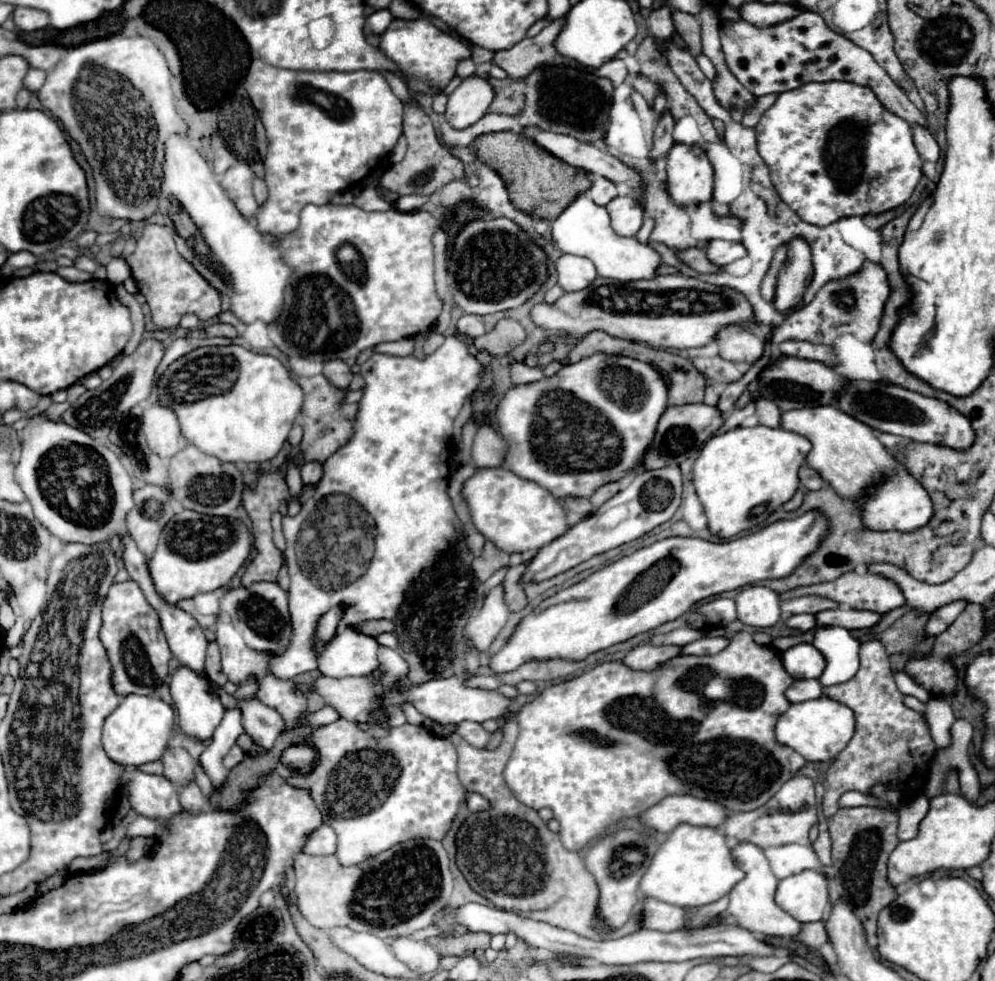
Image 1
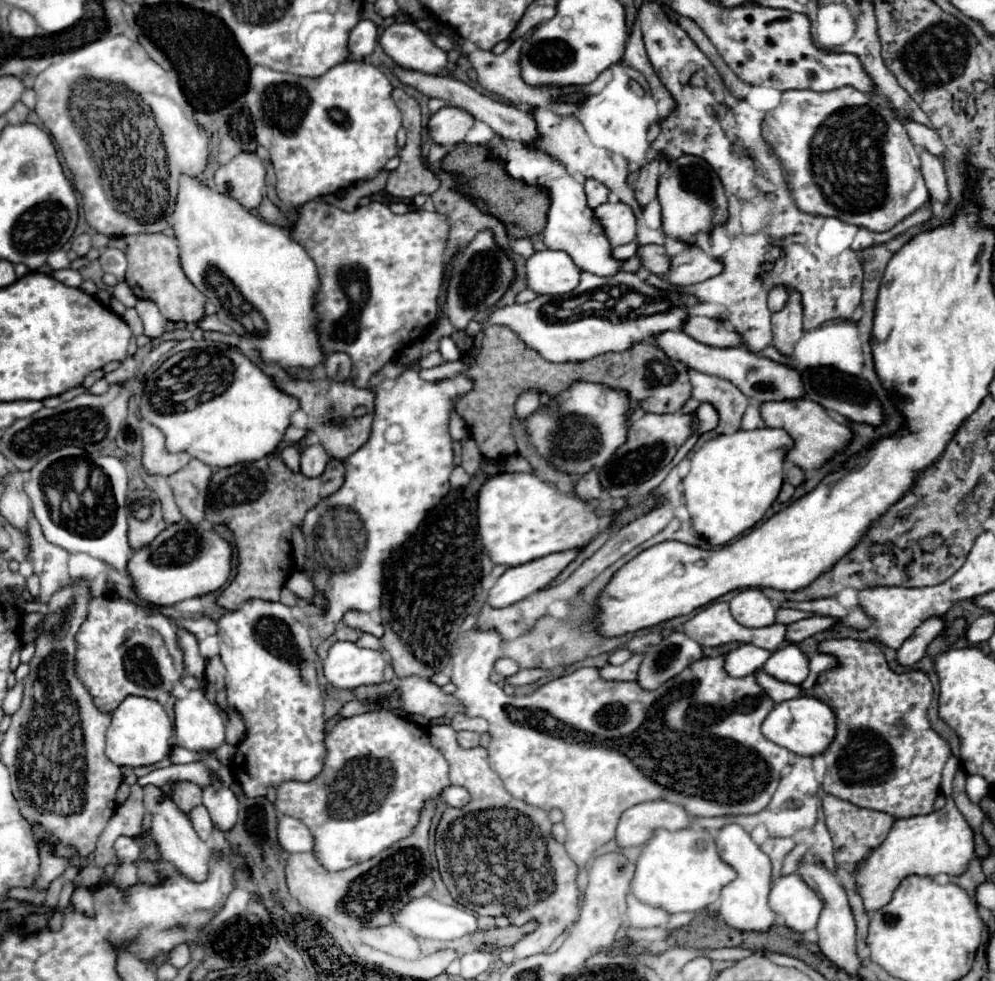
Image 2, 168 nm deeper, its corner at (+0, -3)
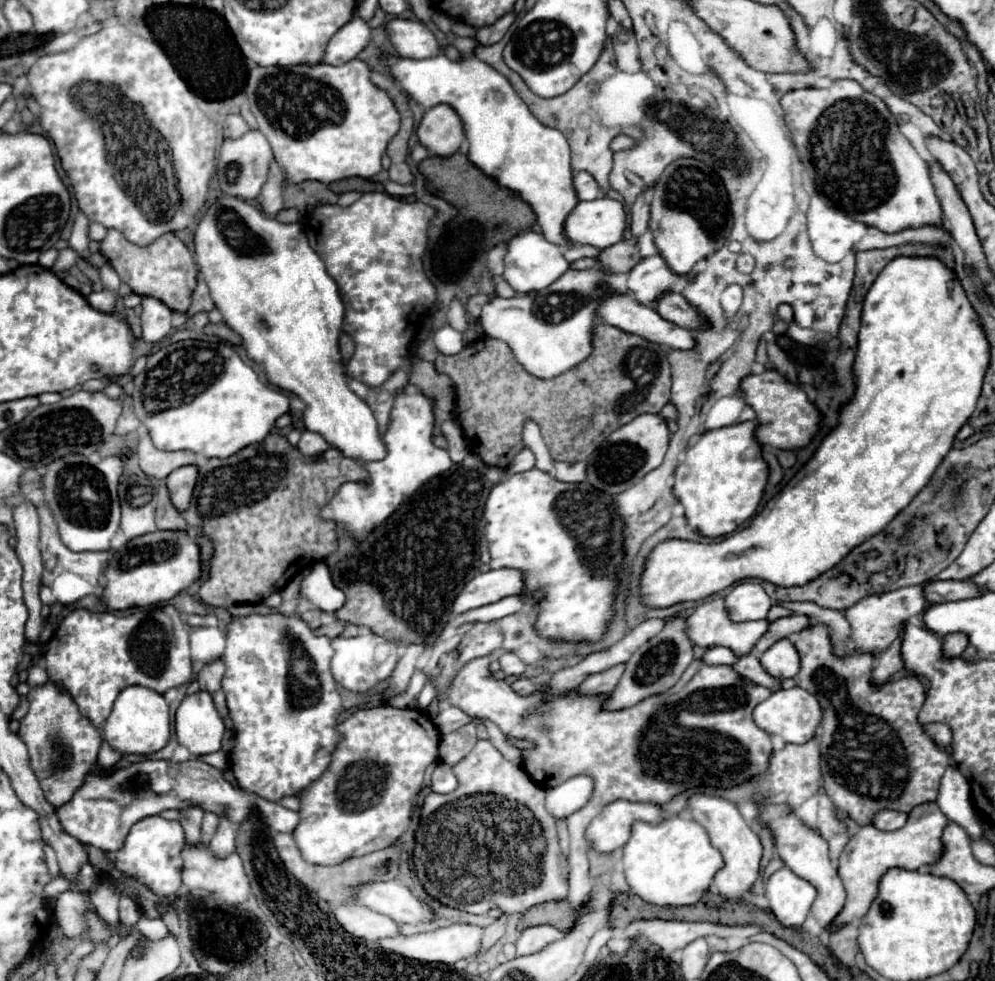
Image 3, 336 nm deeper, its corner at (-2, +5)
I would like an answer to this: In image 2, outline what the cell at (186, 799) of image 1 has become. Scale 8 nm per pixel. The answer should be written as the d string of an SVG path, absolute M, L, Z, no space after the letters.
M197 805L197 807L193 807L193 811L189 813L189 819L191 819L193 829L197 831L197 835L199 835L203 841L207 841L207 839L211 837L213 821L211 821L211 817L209 817L205 805Z

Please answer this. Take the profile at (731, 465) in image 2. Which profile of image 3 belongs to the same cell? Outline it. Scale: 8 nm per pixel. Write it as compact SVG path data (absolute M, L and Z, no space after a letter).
M743 421L703 433L675 469L673 493L685 507L687 523L705 537L729 535L757 511L769 469L761 457L755 427L755 421Z

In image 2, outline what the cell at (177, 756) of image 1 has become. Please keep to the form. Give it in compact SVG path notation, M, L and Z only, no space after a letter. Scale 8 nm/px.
M177 781L173 785L173 801L185 813L189 813L195 805L201 803L201 787L191 781Z

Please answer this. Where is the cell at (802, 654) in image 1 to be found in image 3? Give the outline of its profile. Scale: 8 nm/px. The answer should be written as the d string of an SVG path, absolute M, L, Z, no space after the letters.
M781 639L779 643L771 645L759 657L759 661L763 663L763 669L775 679L795 677L799 673L799 653L789 639Z

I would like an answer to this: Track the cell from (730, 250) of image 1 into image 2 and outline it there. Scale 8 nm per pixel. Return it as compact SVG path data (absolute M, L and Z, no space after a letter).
M693 245L671 257L671 271L665 275L673 285L689 285L705 281L721 273L721 259L709 257L701 247Z

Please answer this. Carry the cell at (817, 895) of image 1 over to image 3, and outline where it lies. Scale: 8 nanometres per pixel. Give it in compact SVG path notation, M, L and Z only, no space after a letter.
M789 867L775 871L765 883L769 907L783 927L801 927L815 901L815 895L815 887L797 877Z

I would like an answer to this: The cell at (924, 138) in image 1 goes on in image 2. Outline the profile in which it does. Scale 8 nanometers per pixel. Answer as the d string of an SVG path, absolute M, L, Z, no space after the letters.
M919 149L919 157L921 157L921 173L925 177L931 197L945 203L949 197L949 191L945 183L945 173L943 173L943 161L937 159L937 155L929 155L929 151L925 149Z

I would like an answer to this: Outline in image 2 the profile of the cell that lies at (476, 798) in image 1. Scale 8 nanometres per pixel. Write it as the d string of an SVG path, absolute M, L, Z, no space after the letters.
M455 785L445 789L441 797L447 801L449 807L465 807L465 803L469 803L469 793L463 787L455 787Z

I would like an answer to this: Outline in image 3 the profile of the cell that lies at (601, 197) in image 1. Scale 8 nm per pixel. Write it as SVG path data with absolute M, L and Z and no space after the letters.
M579 171L573 175L573 183L575 183L575 193L579 201L593 201L597 197L601 197L601 189L595 183L595 179L591 175L587 175L585 171Z

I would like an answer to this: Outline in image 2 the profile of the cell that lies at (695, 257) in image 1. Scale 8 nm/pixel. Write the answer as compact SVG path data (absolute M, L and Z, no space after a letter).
M643 245L637 253L649 273L663 275L665 271L669 271L669 255L663 245Z

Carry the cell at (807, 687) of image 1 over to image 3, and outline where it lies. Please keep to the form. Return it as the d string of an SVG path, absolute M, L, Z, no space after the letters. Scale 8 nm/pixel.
M751 653L741 655L741 657L731 665L731 669L735 669L735 671L737 671L739 675L743 675L745 679L751 679L753 683L763 685L763 687L767 687L767 689L771 689L771 691L781 689L781 687L779 687L779 681L773 679L773 677L761 667L759 659L757 659L755 655L751 655Z

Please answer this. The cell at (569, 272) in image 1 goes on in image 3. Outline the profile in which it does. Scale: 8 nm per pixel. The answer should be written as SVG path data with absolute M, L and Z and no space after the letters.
M519 233L507 241L507 253L505 253L505 271L503 279L517 291L517 293L533 293L541 291L543 287L551 285L555 279L559 279L567 269L569 261L563 257L559 245L549 243L541 233Z

